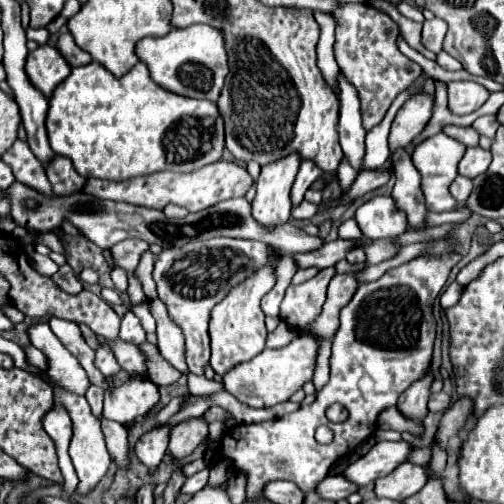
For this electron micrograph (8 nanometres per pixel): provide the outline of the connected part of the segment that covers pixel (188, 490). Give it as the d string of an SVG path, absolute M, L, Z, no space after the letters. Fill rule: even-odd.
M205 468L205 470L201 470L201 472L193 474L191 478L187 478L187 480L185 480L185 484L181 486L181 494L187 494L187 496L197 494L197 492L207 484L207 474L209 474L209 470Z

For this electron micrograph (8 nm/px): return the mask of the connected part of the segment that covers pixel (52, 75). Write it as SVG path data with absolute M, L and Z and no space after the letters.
M45 44L29 52L25 72L29 80L35 84L35 88L39 88L49 98L55 86L61 84L71 74L71 66L57 52L57 48Z

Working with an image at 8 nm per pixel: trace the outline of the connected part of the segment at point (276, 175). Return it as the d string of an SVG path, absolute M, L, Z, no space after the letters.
M289 154L281 160L261 166L255 184L256 196L251 214L261 224L283 224L291 217L291 186L299 170L301 156Z

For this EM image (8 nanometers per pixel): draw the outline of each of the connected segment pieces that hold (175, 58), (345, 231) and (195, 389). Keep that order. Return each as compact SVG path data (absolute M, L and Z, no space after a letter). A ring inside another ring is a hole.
M193 24L185 30L173 30L161 38L143 38L137 42L135 52L139 60L149 66L151 78L157 84L189 98L207 98L217 102L225 76L229 74L223 32L207 24Z
M351 218L351 220L345 220L341 226L339 226L339 236L341 238L361 238L363 234L361 234L361 230L359 230L359 226L357 226L357 222Z
M190 372L187 378L189 392L192 395L209 395L225 390L222 383L214 380L207 380L204 375L202 375L201 378L201 376Z

